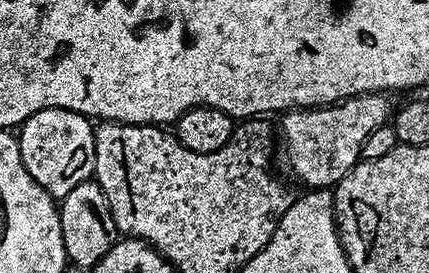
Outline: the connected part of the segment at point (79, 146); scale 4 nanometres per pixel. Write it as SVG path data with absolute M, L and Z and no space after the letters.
M60 107L41 109L22 123L17 138L21 161L29 177L33 177L33 181L37 181L37 185L56 200L63 200L76 185L94 176L95 127L88 116Z

